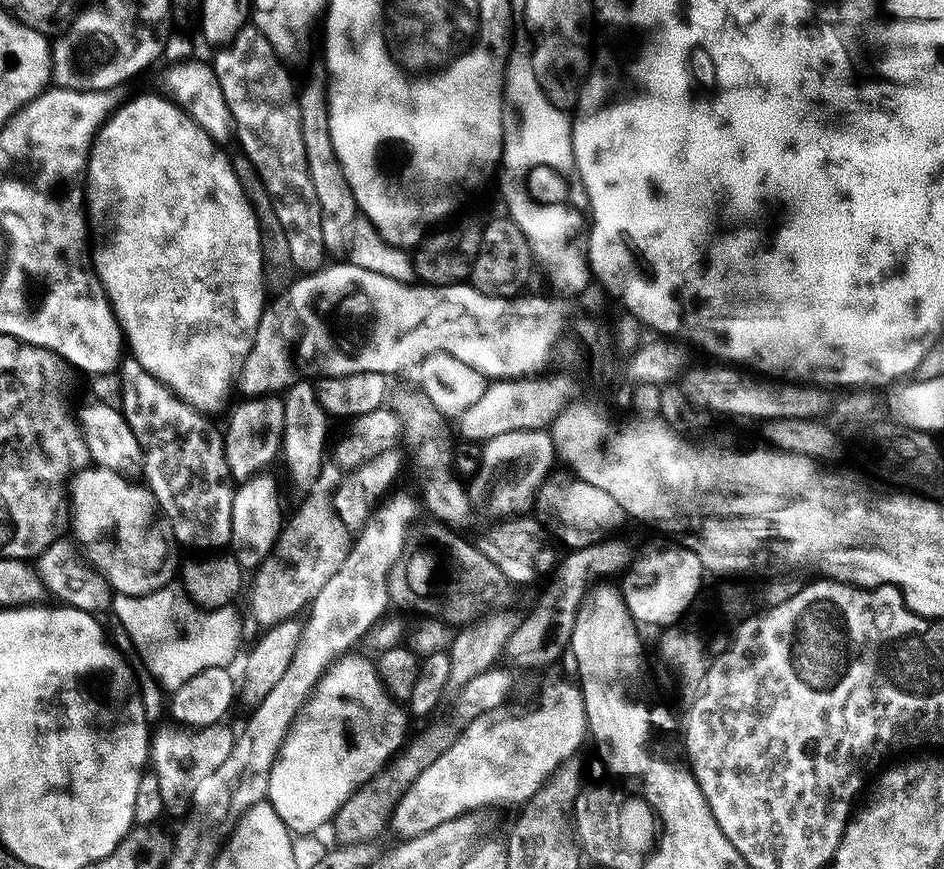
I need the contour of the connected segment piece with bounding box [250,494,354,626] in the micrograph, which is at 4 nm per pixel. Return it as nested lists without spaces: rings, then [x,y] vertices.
[[[308,494],[304,501],[300,504],[300,509],[293,514],[292,517],[287,517],[286,523],[280,529],[280,536],[276,539],[276,544],[272,548],[271,556],[266,557],[263,564],[255,571],[256,585],[252,588],[252,610],[250,610],[250,616],[259,622],[261,625],[268,626],[280,623],[281,620],[293,619],[297,614],[303,613],[305,609],[311,605],[314,598],[318,598],[318,590],[322,590],[322,586],[326,586],[326,582],[330,582],[330,578],[334,578],[334,574],[338,574],[338,570],[342,566],[342,562],[346,562],[347,554],[351,550],[354,541],[354,532],[351,527],[348,527],[346,522],[343,521],[342,516],[337,514],[336,505],[333,497],[328,496],[312,496],[316,494]]]

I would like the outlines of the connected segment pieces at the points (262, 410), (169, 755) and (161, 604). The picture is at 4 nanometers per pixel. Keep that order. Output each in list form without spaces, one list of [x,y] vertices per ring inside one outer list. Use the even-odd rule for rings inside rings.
[[[259,395],[244,400],[232,412],[228,420],[228,429],[223,429],[224,449],[226,460],[232,471],[232,479],[243,482],[249,477],[259,473],[272,459],[279,457],[284,443],[284,423],[286,410],[283,399],[279,395]]]
[[[221,722],[208,724],[205,728],[174,726],[178,728],[160,728],[157,732],[155,729],[150,740],[150,772],[158,780],[162,806],[168,816],[187,817],[194,790],[230,757],[234,733],[226,725]]]
[[[171,582],[145,596],[117,595],[110,605],[110,612],[124,627],[145,670],[162,687],[175,690],[190,682],[194,674],[202,674],[202,670],[231,665],[236,651],[242,646],[242,616],[233,608],[200,608],[179,583]]]

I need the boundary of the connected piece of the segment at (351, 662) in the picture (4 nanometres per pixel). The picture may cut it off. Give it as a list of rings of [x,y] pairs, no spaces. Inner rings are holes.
[[[356,654],[337,656],[320,675],[316,687],[309,693],[303,707],[296,713],[295,720],[289,725],[280,752],[277,753],[272,769],[266,777],[266,799],[274,806],[278,818],[282,818],[288,831],[293,834],[319,833],[319,828],[333,819],[336,811],[356,788],[365,783],[385,763],[391,752],[388,745],[380,744],[380,735],[383,732],[392,728],[394,739],[405,739],[405,713],[388,712],[394,707],[394,702],[380,685],[375,663],[371,659],[368,661],[364,656],[352,655]]]

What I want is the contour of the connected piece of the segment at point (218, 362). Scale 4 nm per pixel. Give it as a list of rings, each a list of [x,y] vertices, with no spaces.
[[[160,95],[160,96],[136,96],[136,97],[134,97],[134,98],[133,98],[133,100],[128,100],[128,99],[125,99],[125,100],[124,100],[124,101],[123,101],[123,103],[121,103],[121,105],[120,105],[120,107],[119,107],[119,108],[117,108],[117,109],[116,109],[116,111],[115,111],[115,112],[113,112],[113,113],[112,113],[112,115],[111,115],[111,116],[109,116],[109,117],[108,117],[108,119],[107,119],[107,120],[105,120],[105,121],[104,121],[104,124],[103,124],[103,126],[102,126],[102,127],[101,127],[101,128],[100,128],[100,132],[99,132],[99,133],[98,133],[98,134],[97,134],[97,135],[96,135],[96,140],[95,140],[95,141],[94,141],[94,142],[93,142],[93,143],[92,143],[92,153],[91,153],[91,154],[90,154],[90,155],[89,155],[89,156],[88,156],[88,171],[87,171],[87,173],[86,173],[86,215],[87,215],[87,217],[88,217],[88,222],[89,222],[89,225],[90,225],[90,259],[91,259],[91,261],[92,261],[92,270],[93,270],[93,272],[95,272],[95,273],[96,273],[96,277],[97,277],[97,278],[99,278],[99,279],[100,279],[100,284],[101,284],[101,285],[102,285],[102,287],[103,287],[103,288],[104,288],[104,292],[105,292],[105,294],[106,294],[106,295],[107,295],[107,296],[108,296],[108,305],[110,305],[110,307],[112,307],[112,313],[114,313],[114,315],[116,315],[116,320],[117,320],[117,322],[118,322],[118,323],[120,323],[120,330],[121,330],[121,333],[122,333],[122,336],[123,336],[123,339],[124,339],[124,340],[125,340],[125,341],[126,341],[126,348],[127,348],[127,351],[128,351],[128,348],[129,348],[129,350],[130,350],[130,351],[132,351],[132,352],[129,352],[129,353],[130,353],[130,356],[131,356],[131,359],[133,359],[133,360],[137,360],[137,361],[138,361],[138,362],[139,362],[139,364],[141,364],[141,365],[142,365],[142,367],[144,367],[144,369],[145,369],[145,370],[146,370],[146,371],[148,371],[148,373],[150,373],[150,374],[151,374],[151,375],[152,375],[152,376],[153,376],[153,377],[154,377],[154,378],[158,378],[158,379],[159,379],[159,380],[160,380],[160,381],[161,381],[161,382],[163,382],[163,384],[165,384],[165,385],[166,385],[166,387],[167,387],[167,388],[169,388],[169,389],[170,389],[170,390],[171,390],[171,391],[172,391],[172,392],[173,392],[173,394],[175,394],[175,395],[176,395],[176,396],[177,396],[177,397],[178,397],[178,398],[179,398],[179,399],[180,399],[180,400],[184,400],[184,401],[186,401],[186,402],[187,402],[187,404],[189,404],[189,405],[190,405],[190,407],[191,407],[191,408],[195,408],[195,409],[196,409],[196,411],[197,411],[197,412],[203,412],[203,413],[205,413],[205,414],[213,414],[213,413],[212,413],[212,412],[220,412],[220,411],[222,411],[222,410],[223,410],[223,408],[224,408],[224,403],[226,403],[226,402],[227,402],[227,400],[228,400],[228,395],[230,395],[230,394],[231,394],[231,392],[232,392],[232,388],[233,388],[233,392],[234,392],[234,385],[235,385],[235,384],[236,384],[236,383],[237,383],[237,380],[238,380],[238,377],[239,377],[239,375],[240,375],[240,370],[241,370],[241,368],[242,368],[242,366],[243,366],[243,362],[244,362],[244,360],[245,360],[245,358],[247,358],[247,355],[248,355],[248,354],[250,354],[250,350],[251,350],[251,349],[252,349],[252,343],[253,343],[253,342],[254,342],[254,340],[255,340],[255,332],[256,332],[256,331],[257,331],[257,330],[258,330],[258,326],[259,326],[259,320],[260,320],[260,319],[261,319],[261,318],[262,318],[262,316],[263,316],[263,312],[264,312],[264,310],[265,310],[265,307],[266,307],[266,299],[265,299],[265,300],[264,300],[264,296],[265,296],[265,297],[266,297],[266,289],[265,289],[265,286],[264,286],[264,267],[263,267],[263,266],[262,266],[262,246],[261,246],[261,245],[260,245],[260,227],[259,227],[259,226],[258,226],[258,222],[257,222],[257,221],[256,221],[256,212],[255,212],[255,210],[253,210],[253,208],[252,208],[252,207],[251,207],[251,206],[250,206],[250,202],[249,202],[249,201],[248,201],[248,199],[247,199],[247,198],[246,198],[246,194],[245,194],[245,193],[244,193],[244,191],[243,191],[243,190],[242,190],[242,186],[241,186],[241,185],[240,185],[240,179],[239,179],[239,178],[237,178],[237,177],[236,177],[236,171],[235,171],[235,170],[233,170],[233,168],[232,168],[232,160],[231,160],[231,159],[230,159],[230,156],[227,156],[227,154],[226,154],[226,153],[224,153],[224,151],[225,151],[225,149],[224,149],[224,148],[223,148],[223,147],[221,147],[221,145],[219,145],[219,144],[217,144],[217,143],[216,143],[216,141],[215,141],[215,140],[211,140],[211,138],[210,138],[210,137],[209,137],[209,136],[208,136],[208,135],[207,135],[207,134],[206,134],[206,130],[202,130],[202,126],[198,126],[198,125],[197,125],[197,124],[195,124],[195,122],[193,122],[193,120],[191,120],[191,119],[190,119],[190,117],[189,117],[189,116],[188,116],[188,115],[186,115],[186,113],[184,113],[184,112],[183,112],[183,110],[182,110],[182,109],[180,109],[180,108],[179,108],[179,107],[178,107],[178,106],[177,106],[177,105],[176,105],[176,104],[173,104],[173,103],[172,103],[172,101],[171,101],[171,100],[169,100],[169,99],[167,99],[167,98],[165,98],[165,97],[164,97],[164,96],[163,96],[163,95]]]

